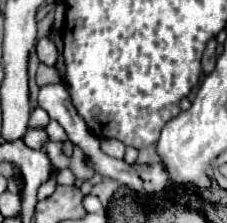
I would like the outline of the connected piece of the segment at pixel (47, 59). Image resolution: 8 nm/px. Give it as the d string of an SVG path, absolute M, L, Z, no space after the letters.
M42 38L42 40L38 40L38 44L36 44L36 52L38 52L40 62L46 64L46 66L54 66L56 60L58 60L58 48L56 48L56 44L54 44L50 38Z

